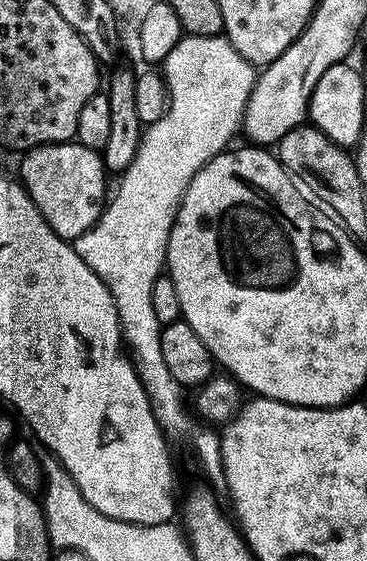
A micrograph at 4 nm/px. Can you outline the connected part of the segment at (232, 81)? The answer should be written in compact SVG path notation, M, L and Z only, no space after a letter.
M184 35L183 39L177 42L177 46L169 50L162 62L161 71L163 80L167 83L167 113L157 118L157 122L146 125L143 141L139 144L133 162L118 177L119 189L116 192L114 189L113 195L106 201L99 221L85 234L81 234L79 239L74 241L74 246L83 261L95 271L97 278L101 278L101 282L105 282L105 286L113 294L126 351L134 363L135 373L139 376L143 389L147 391L151 409L164 436L174 443L176 440L185 451L192 452L199 459L200 466L207 471L208 478L219 482L223 478L220 433L198 428L187 417L187 408L183 405L184 385L178 384L173 374L169 374L169 366L165 366L165 358L161 355L163 325L157 322L157 313L153 310L153 282L157 282L157 278L164 275L169 234L179 218L179 207L191 180L213 157L228 151L230 144L227 143L235 135L240 135L245 108L255 86L257 68L245 58L241 58L237 50L233 50L226 35Z

